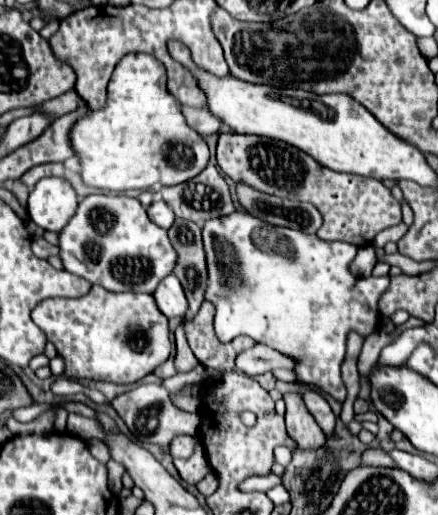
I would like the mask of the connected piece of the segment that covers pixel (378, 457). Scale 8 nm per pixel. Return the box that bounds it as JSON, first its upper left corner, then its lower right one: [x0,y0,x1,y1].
[363,450,395,466]

